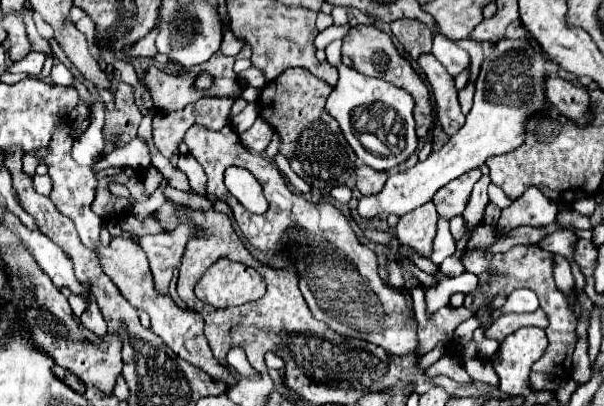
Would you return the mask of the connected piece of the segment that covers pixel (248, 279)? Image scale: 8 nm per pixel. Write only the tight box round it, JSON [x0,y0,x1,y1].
[197,258,265,308]

